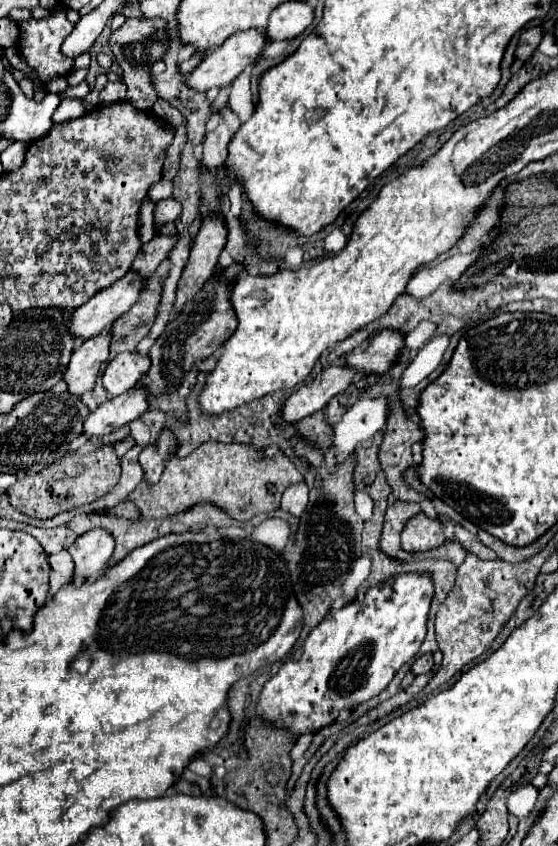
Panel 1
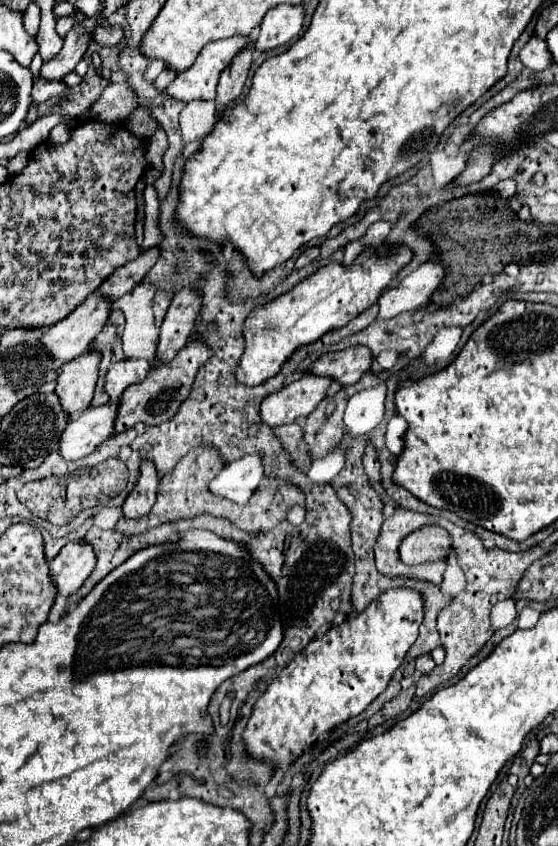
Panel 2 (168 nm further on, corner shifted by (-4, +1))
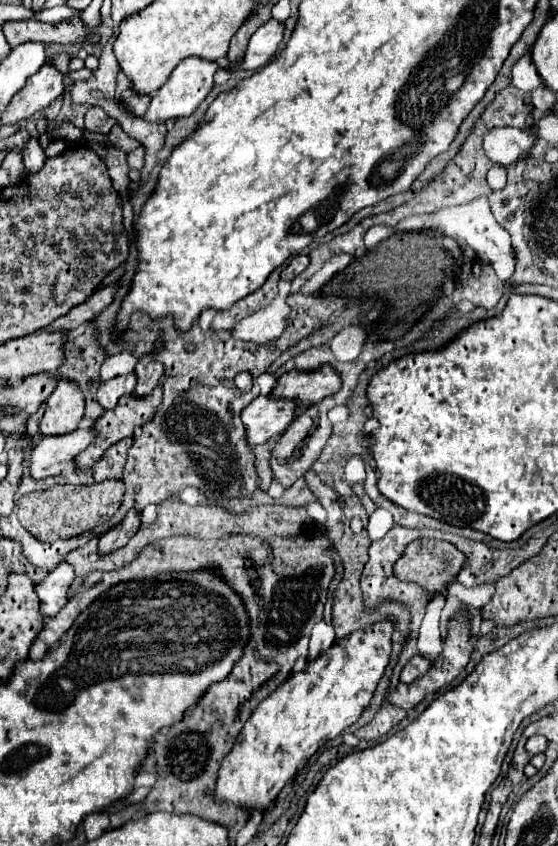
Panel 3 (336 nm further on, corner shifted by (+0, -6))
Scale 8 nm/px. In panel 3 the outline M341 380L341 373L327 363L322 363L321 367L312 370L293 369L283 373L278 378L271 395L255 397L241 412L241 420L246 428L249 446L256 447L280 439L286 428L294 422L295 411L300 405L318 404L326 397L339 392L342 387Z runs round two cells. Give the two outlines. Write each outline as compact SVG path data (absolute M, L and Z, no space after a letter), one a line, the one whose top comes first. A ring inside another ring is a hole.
M327 363L312 370L293 369L278 378L270 396L295 399L299 405L310 406L339 392L341 380L341 373Z
M270 395L255 397L241 412L249 446L256 447L280 439L286 428L294 422L299 406L295 399Z

